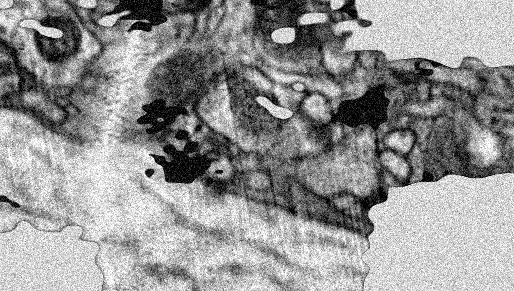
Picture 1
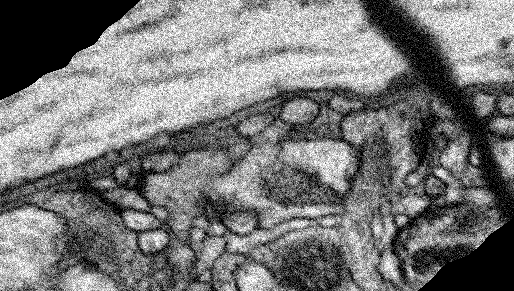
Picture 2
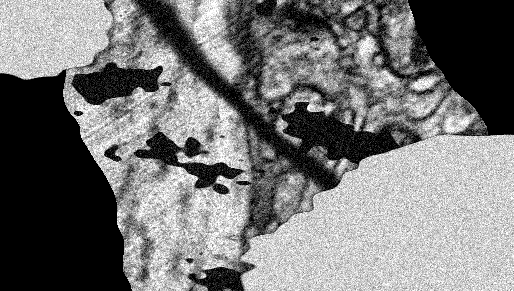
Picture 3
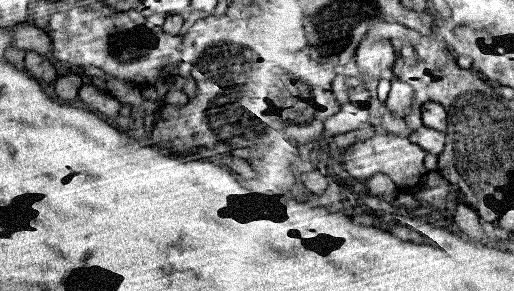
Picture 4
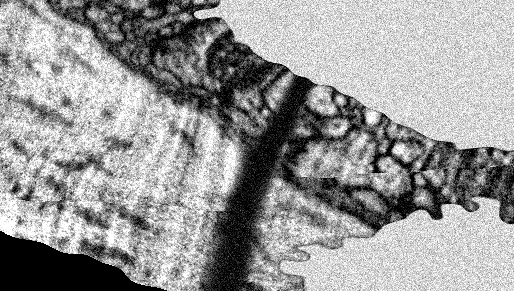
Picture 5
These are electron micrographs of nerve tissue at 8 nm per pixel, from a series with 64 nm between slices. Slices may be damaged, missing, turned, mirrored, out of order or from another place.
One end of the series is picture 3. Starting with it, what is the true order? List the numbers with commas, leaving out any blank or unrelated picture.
3, 2, 1, 5, 4

